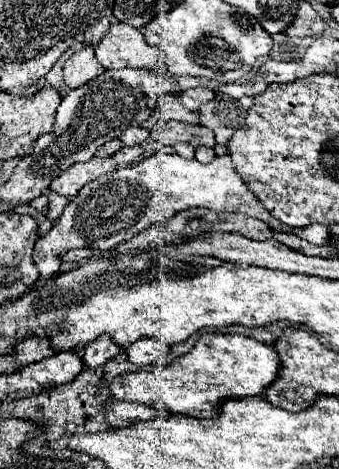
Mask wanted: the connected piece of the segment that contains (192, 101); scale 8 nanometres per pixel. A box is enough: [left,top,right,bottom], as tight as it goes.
[178,87,214,111]

